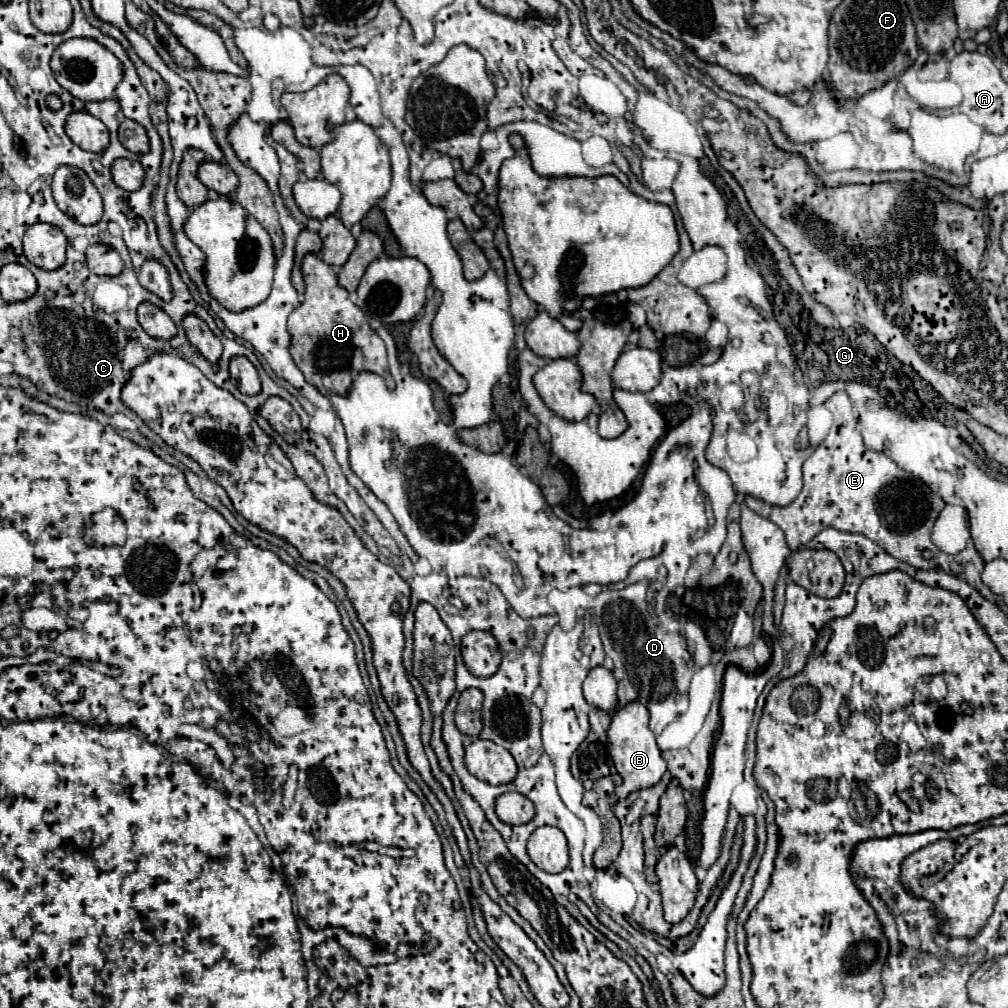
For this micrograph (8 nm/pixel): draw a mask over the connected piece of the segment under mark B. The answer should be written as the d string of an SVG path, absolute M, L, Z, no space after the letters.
M630 702L612 716L612 724L608 728L608 742L610 742L610 756L614 760L614 766L622 776L622 784L620 788L616 788L618 800L626 800L630 792L656 786L666 772L666 762L662 758L654 734L648 728L648 718L650 712L640 702Z

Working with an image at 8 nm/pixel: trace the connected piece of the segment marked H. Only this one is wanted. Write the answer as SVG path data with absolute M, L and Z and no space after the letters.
M308 254L302 262L302 274L306 282L304 302L288 316L288 332L292 336L290 354L320 394L346 396L362 372L374 372L386 380L388 390L394 390L390 378L386 378L388 362L382 338L368 326L368 318L356 308L354 298L338 286L338 278L332 266L324 264L316 254Z

